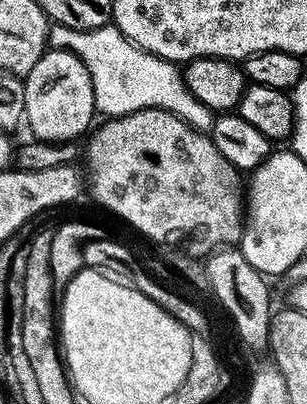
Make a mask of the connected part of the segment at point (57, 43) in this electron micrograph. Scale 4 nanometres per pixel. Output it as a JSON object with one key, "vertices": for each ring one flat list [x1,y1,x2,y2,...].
{"vertices":[[53,24,49,30,49,48,52,51,72,51,84,62,95,88,97,113,102,117,105,115,106,119,121,119,143,109,163,109,164,112,173,113,186,121,198,132,210,133,216,124,216,115,191,94,186,86,184,71,178,65,136,47,114,24,89,32,75,31,62,24]]}

